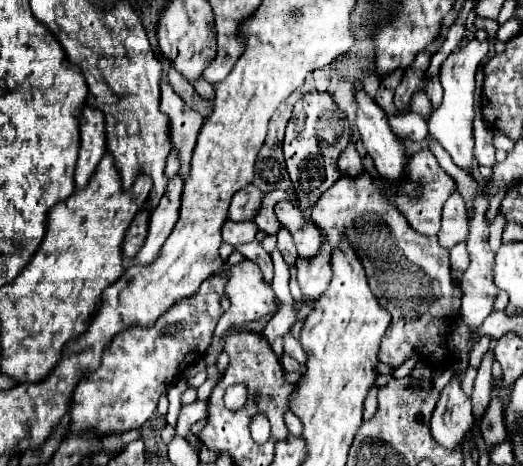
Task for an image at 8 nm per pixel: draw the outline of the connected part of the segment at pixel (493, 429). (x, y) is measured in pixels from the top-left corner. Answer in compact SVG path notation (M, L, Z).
M494 386L490 392L490 404L480 420L480 430L482 430L482 438L486 446L506 440L506 430L504 430L504 420L502 420L502 400L500 400L498 386Z

